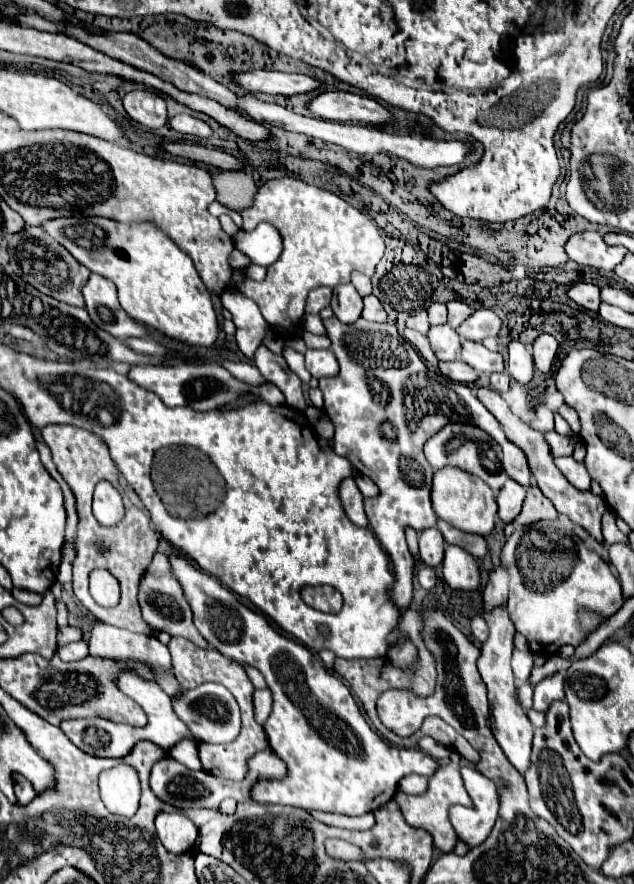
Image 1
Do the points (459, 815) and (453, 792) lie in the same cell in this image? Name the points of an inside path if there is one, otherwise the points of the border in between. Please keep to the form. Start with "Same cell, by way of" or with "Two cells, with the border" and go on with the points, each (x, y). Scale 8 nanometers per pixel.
Two cells, with the border (459, 840), (450, 822), (450, 806), (464, 805), (473, 807), (473, 800), (464, 786), (460, 772), (461, 768)

